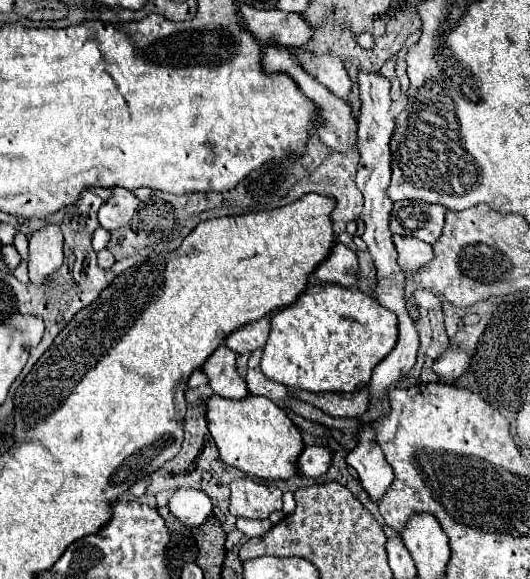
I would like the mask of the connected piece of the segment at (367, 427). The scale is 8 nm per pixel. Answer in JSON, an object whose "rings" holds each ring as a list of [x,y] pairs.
{"rings":[[[374,423],[362,425],[362,429],[358,431],[356,449],[348,453],[346,463],[358,471],[362,487],[374,501],[378,501],[386,493],[386,489],[394,479],[392,467],[386,463],[382,449],[376,443]]]}

